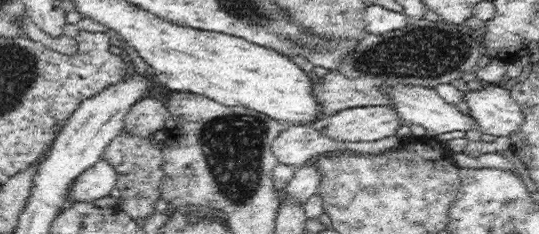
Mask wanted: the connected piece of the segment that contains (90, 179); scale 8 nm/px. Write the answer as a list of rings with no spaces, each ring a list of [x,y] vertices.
[[[101,158],[71,183],[67,200],[74,200],[75,203],[94,202],[110,195],[113,188],[116,188],[114,166]]]

